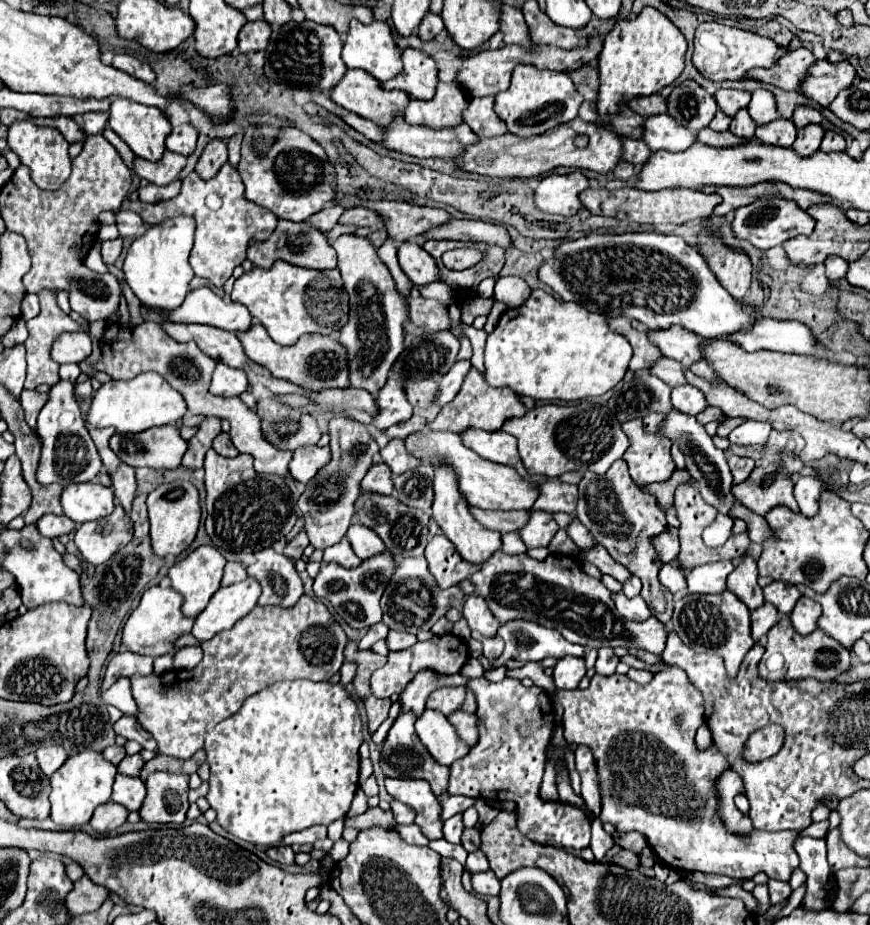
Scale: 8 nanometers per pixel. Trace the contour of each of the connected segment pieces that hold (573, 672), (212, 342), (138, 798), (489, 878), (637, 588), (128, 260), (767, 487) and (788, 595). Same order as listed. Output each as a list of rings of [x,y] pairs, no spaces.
[[[563,657],[557,661],[553,677],[555,677],[555,687],[557,689],[577,689],[579,681],[587,673],[585,661],[577,657]]]
[[[165,321],[161,327],[163,327],[175,341],[195,341],[195,343],[199,345],[199,349],[201,349],[205,355],[213,357],[215,361],[223,361],[223,363],[227,363],[227,365],[231,365],[231,367],[243,369],[243,371],[247,373],[247,377],[249,377],[249,385],[261,383],[261,385],[265,385],[269,391],[273,391],[275,395],[297,393],[297,387],[295,387],[293,383],[281,381],[281,379],[269,375],[269,371],[267,371],[265,367],[261,367],[259,363],[251,361],[251,359],[245,355],[243,345],[241,345],[239,339],[235,337],[235,333],[229,333],[229,331],[223,331],[223,329],[215,329],[215,327],[211,327],[211,325],[179,325],[179,323],[169,323],[169,321]]]
[[[117,775],[113,783],[113,795],[111,801],[121,803],[129,811],[139,811],[141,803],[145,799],[145,783],[137,777],[127,777],[127,775]]]
[[[491,869],[483,871],[483,873],[475,873],[473,875],[473,889],[475,889],[475,893],[481,893],[481,895],[497,895],[499,893],[499,879],[495,877],[495,873]]]
[[[631,577],[625,585],[623,585],[623,593],[625,597],[637,597],[641,593],[641,579],[639,577]]]
[[[175,217],[147,229],[141,237],[137,237],[131,243],[123,263],[123,273],[125,281],[139,297],[139,301],[143,301],[143,305],[175,309],[183,303],[189,291],[189,281],[193,279],[193,271],[187,263],[189,251],[193,247],[193,231],[195,221],[191,217]]]
[[[769,463],[767,467],[755,467],[743,483],[733,485],[733,495],[753,513],[765,515],[777,505],[785,505],[791,511],[797,509],[793,497],[793,479],[787,473],[777,473],[781,463]]]
[[[773,581],[771,585],[767,585],[763,589],[763,593],[765,593],[765,601],[775,605],[779,613],[791,613],[797,599],[801,597],[801,593],[795,585],[781,583],[781,581]]]

